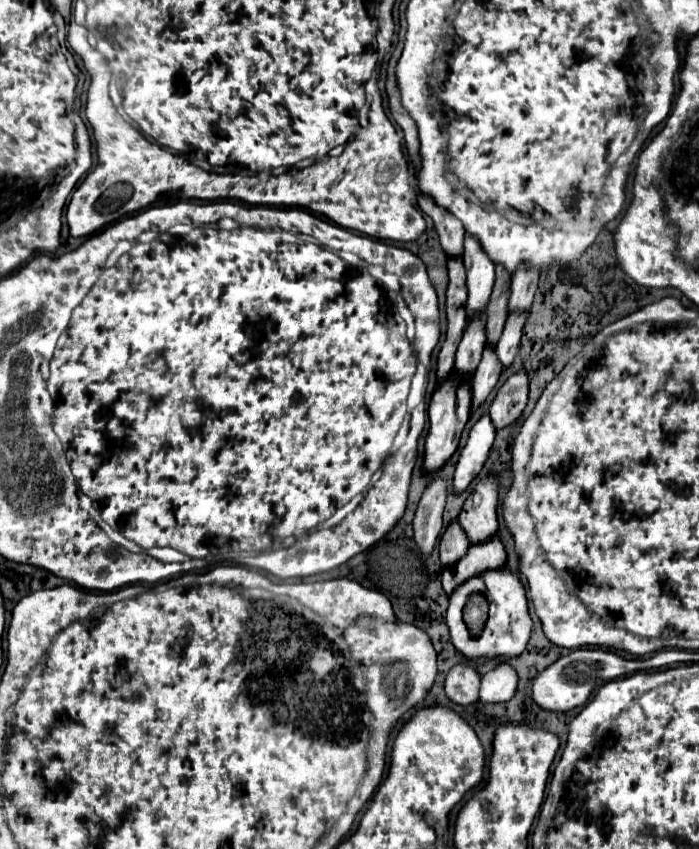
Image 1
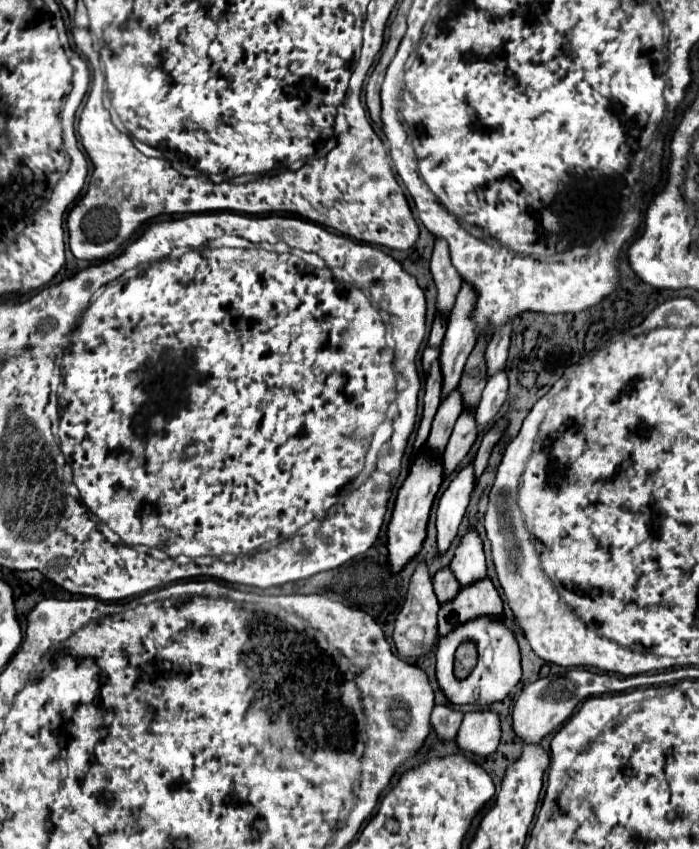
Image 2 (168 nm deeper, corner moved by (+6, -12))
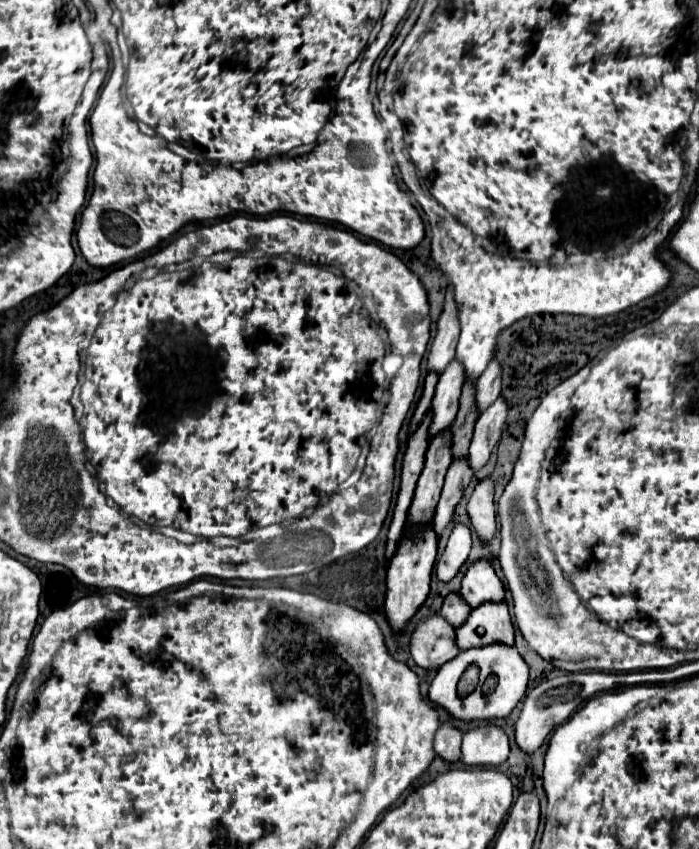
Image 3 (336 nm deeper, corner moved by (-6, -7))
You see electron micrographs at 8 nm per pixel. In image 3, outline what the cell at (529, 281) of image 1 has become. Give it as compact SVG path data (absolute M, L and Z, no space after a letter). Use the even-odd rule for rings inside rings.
M497 360L489 362L485 372L477 380L477 408L483 412L501 392L501 364Z

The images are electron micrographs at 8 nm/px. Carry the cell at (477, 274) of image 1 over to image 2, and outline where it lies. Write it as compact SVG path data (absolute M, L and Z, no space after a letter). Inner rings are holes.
M463 283L457 295L457 303L447 321L447 333L439 355L441 377L443 377L441 399L445 399L453 389L457 389L463 365L475 347L475 325L469 319L469 311L473 309L473 303L475 303L473 289L467 283Z

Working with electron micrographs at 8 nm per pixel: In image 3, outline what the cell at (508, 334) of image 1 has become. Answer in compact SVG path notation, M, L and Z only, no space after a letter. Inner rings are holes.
M499 396L487 410L483 410L483 414L475 424L475 434L469 446L469 464L473 472L477 472L489 460L495 444L501 438L505 420L507 420L507 402L503 396Z

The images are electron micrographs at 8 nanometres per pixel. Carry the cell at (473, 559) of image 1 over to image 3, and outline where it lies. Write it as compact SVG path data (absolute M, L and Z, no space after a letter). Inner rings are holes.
M483 602L473 608L467 620L455 628L459 650L485 646L489 642L503 642L513 646L513 624L507 602Z

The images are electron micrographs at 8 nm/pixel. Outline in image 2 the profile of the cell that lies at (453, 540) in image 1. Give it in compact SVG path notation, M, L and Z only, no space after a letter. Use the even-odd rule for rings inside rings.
M449 567L435 573L435 577L433 577L433 591L435 591L439 603L449 603L449 599L453 599L453 595L457 595L459 585L457 585L457 579L453 577Z

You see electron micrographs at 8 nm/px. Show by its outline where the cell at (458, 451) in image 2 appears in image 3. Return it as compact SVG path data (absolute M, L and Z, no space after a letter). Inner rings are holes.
M457 458L453 460L451 468L447 470L447 476L445 476L445 486L443 486L443 492L441 492L441 500L437 504L437 510L435 510L435 518L433 518L433 524L435 524L435 530L437 530L437 536L441 536L441 532L445 530L445 526L451 522L451 514L465 490L465 486L471 482L473 478L473 470L471 470L471 464L469 464L469 458Z

